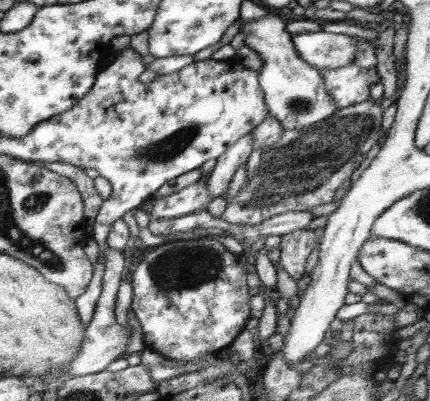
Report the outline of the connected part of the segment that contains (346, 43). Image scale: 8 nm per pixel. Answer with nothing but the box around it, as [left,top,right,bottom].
[293,33,356,70]

